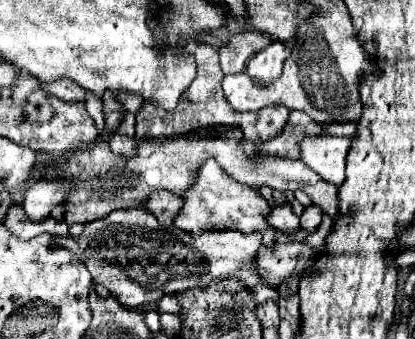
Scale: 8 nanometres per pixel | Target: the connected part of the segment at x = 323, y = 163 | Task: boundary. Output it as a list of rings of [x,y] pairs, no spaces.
[[[304,136],[300,142],[300,160],[322,180],[334,186],[344,182],[344,160],[350,138],[340,136]]]

